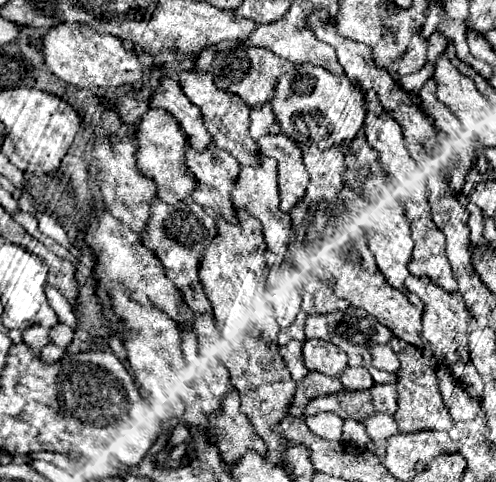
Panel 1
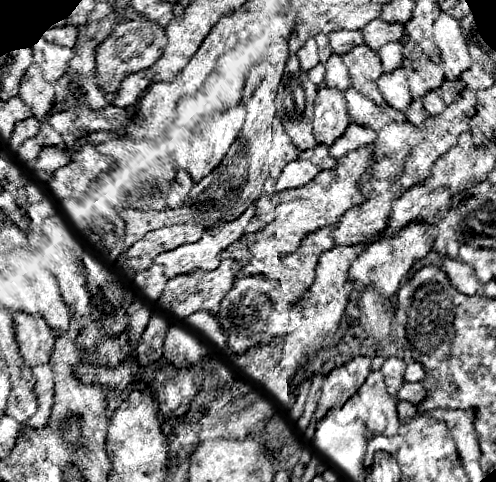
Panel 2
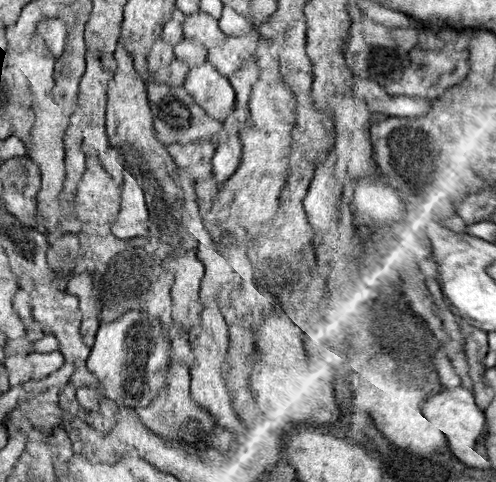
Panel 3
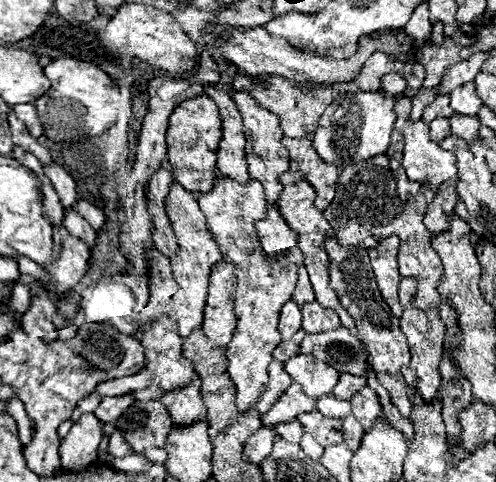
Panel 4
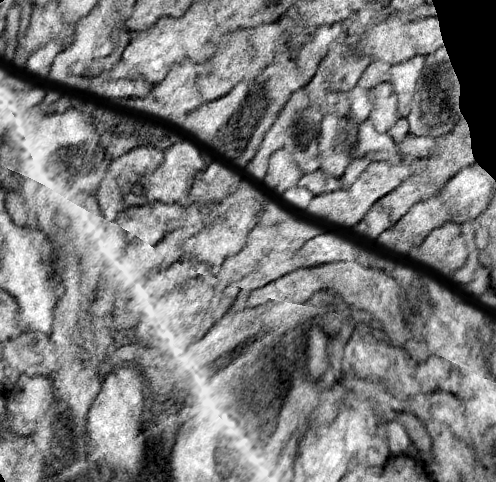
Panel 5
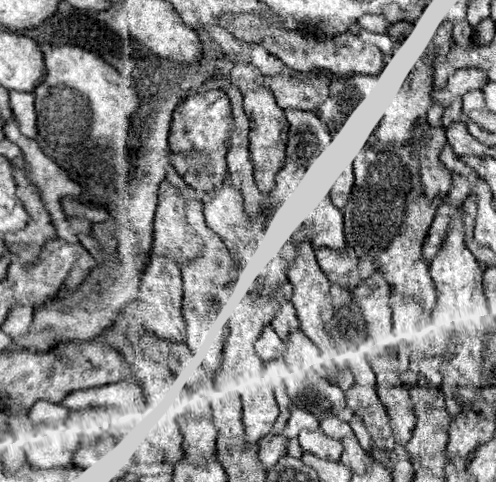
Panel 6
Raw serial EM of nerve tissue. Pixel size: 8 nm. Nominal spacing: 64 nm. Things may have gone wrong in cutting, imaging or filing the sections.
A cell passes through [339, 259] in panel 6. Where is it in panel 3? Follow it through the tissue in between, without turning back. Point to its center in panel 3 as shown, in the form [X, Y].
[159, 250]

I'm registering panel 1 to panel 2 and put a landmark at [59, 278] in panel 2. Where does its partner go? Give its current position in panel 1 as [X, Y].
[271, 28]

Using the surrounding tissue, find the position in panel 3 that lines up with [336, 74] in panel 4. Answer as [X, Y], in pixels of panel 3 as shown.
[136, 431]

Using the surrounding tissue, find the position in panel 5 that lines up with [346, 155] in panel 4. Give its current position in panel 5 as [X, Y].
[98, 148]

